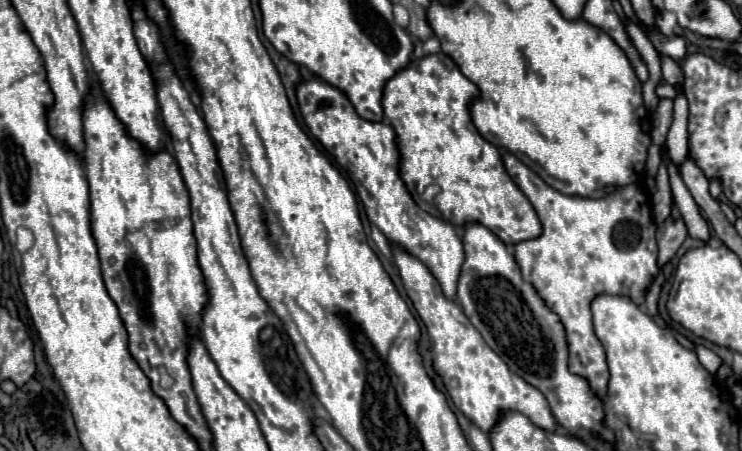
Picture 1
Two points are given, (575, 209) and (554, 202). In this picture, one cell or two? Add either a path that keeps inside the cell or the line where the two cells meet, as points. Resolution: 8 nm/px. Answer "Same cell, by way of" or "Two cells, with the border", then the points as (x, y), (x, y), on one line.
Same cell, by way of (565, 203)

